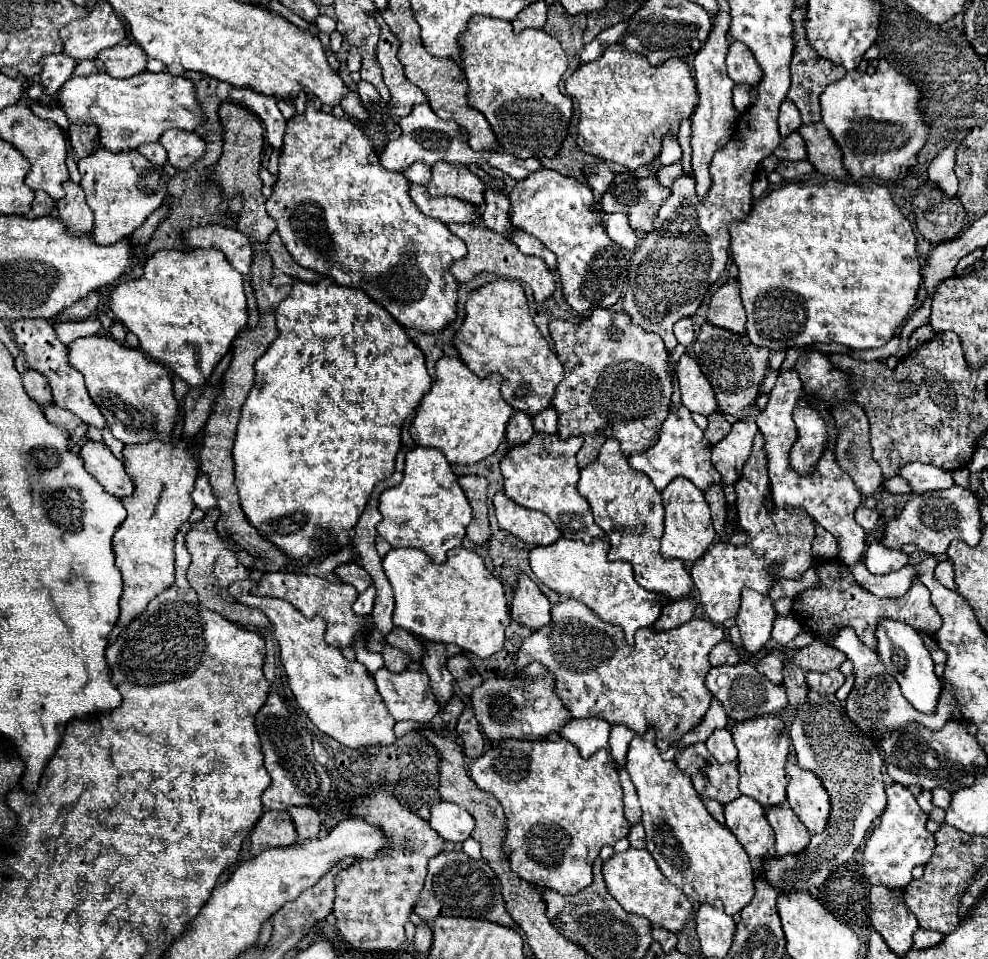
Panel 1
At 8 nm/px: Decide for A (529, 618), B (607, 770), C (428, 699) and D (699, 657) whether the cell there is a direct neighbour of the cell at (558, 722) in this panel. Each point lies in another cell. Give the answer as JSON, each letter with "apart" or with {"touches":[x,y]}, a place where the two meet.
{"A":"apart","B":{"touches":[523,739]},"C":"apart","D":{"touches":[553,685]}}

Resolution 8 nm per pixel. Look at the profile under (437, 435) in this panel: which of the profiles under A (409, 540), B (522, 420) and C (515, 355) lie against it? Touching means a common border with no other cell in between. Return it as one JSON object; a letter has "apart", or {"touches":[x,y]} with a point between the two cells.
{"A":{"touches":[437,450]},"B":{"touches":[507,423]},"C":{"touches":[488,376]}}

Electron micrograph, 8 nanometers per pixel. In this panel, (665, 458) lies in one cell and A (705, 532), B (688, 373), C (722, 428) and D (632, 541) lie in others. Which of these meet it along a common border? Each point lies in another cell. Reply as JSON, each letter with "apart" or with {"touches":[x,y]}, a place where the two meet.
{"A":{"touches":[688,479]},"B":{"touches":[686,407]},"C":{"touches":[707,439]},"D":{"touches":[645,474]}}

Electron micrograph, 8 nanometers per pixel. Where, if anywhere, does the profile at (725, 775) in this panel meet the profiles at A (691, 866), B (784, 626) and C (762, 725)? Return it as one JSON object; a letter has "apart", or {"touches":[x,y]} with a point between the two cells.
{"A":{"touches":[690,778]},"B":"apart","C":{"touches":[738,778]}}

